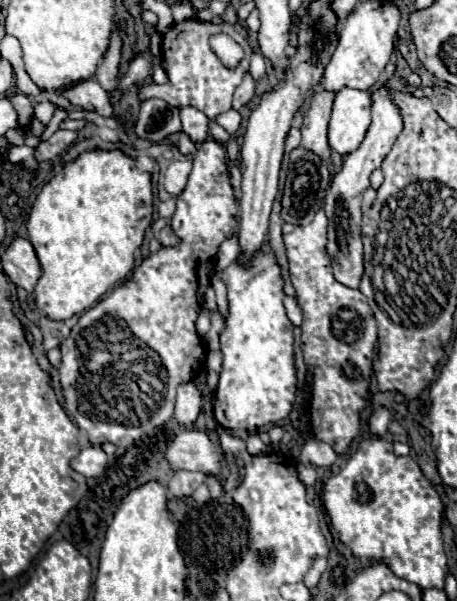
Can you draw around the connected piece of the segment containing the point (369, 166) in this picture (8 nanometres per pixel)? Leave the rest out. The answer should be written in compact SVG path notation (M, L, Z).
M379 88L377 92L371 94L373 98L373 122L367 130L365 140L361 146L345 156L341 172L331 180L331 186L325 196L325 214L329 218L329 232L327 232L327 256L333 262L333 276L337 282L357 288L361 274L363 274L363 242L361 242L361 204L363 204L363 192L369 188L369 174L381 166L383 158L391 150L393 142L403 130L403 120L393 104L389 92L385 88Z

